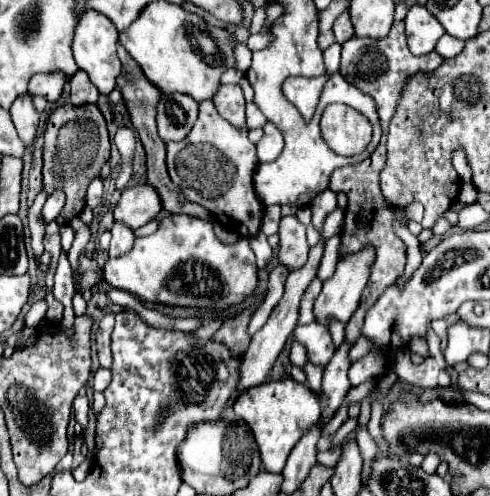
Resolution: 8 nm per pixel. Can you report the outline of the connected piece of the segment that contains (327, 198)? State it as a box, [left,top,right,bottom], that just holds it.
[310,189,336,231]

